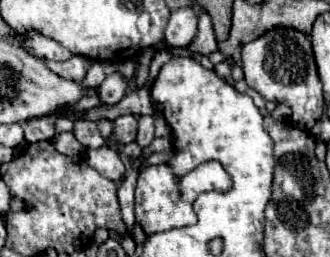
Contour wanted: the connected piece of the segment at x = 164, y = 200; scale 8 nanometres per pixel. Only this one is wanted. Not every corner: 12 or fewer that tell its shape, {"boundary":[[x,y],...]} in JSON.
{"boundary":[[216,161],[178,179],[170,165],[140,171],[136,221],[146,233],[196,223],[194,199],[228,191]]}

